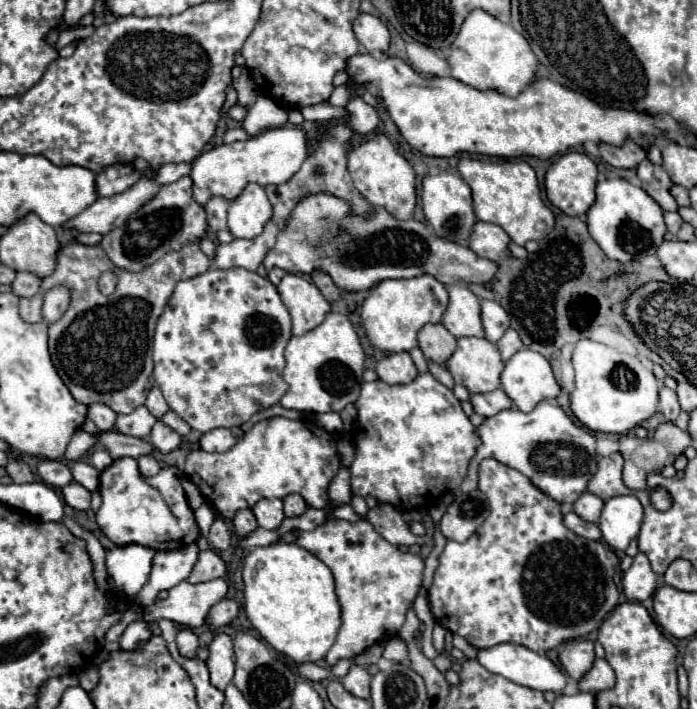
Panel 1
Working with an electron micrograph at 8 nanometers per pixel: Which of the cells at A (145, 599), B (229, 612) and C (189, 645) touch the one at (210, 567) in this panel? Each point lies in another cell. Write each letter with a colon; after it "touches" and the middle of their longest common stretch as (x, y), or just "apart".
A: touches (193, 565)
B: apart
C: apart

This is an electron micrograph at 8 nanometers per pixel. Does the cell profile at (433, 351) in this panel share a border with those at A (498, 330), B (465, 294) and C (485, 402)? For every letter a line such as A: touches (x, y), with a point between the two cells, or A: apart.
A: apart
B: touches (448, 330)
C: apart

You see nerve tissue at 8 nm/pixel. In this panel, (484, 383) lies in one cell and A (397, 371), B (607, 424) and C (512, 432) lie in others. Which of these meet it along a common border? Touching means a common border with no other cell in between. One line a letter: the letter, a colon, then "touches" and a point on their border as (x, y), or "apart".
A: apart
B: apart
C: apart

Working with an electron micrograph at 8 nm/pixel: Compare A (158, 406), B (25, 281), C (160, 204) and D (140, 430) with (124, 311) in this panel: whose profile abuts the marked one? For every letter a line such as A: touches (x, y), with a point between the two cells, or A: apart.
A: touches (147, 393)
B: touches (35, 293)
C: touches (148, 264)
D: touches (132, 410)

